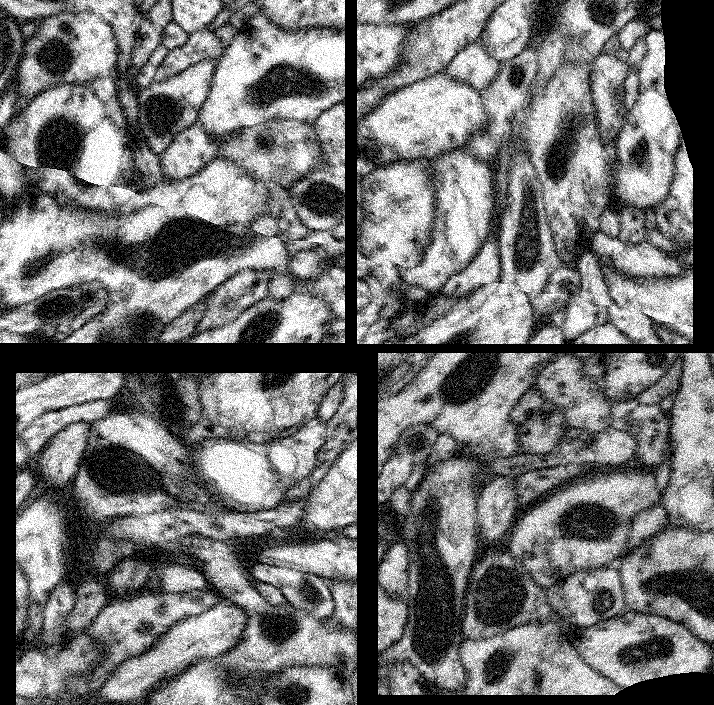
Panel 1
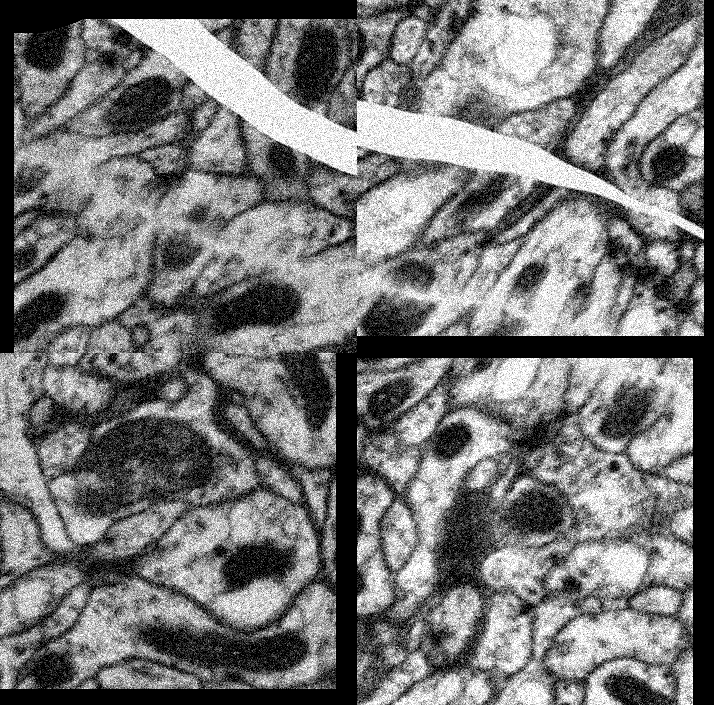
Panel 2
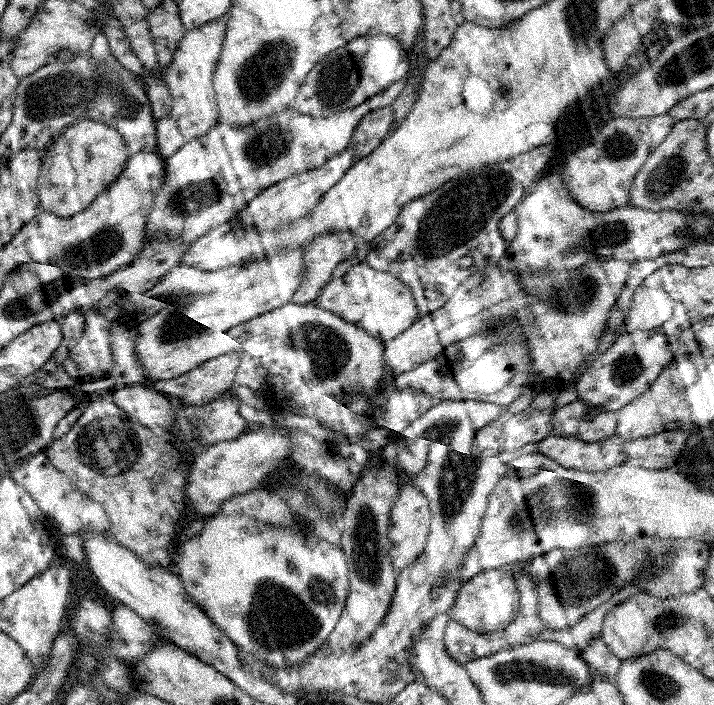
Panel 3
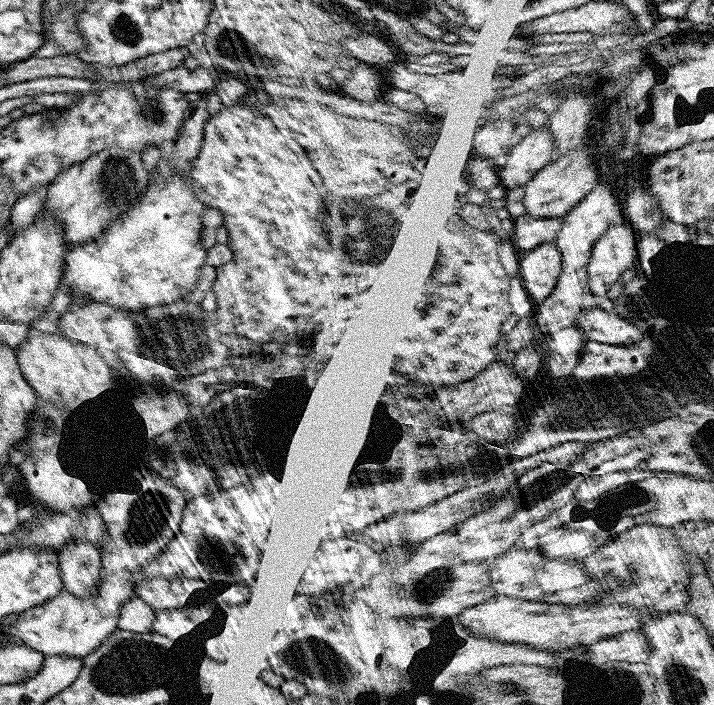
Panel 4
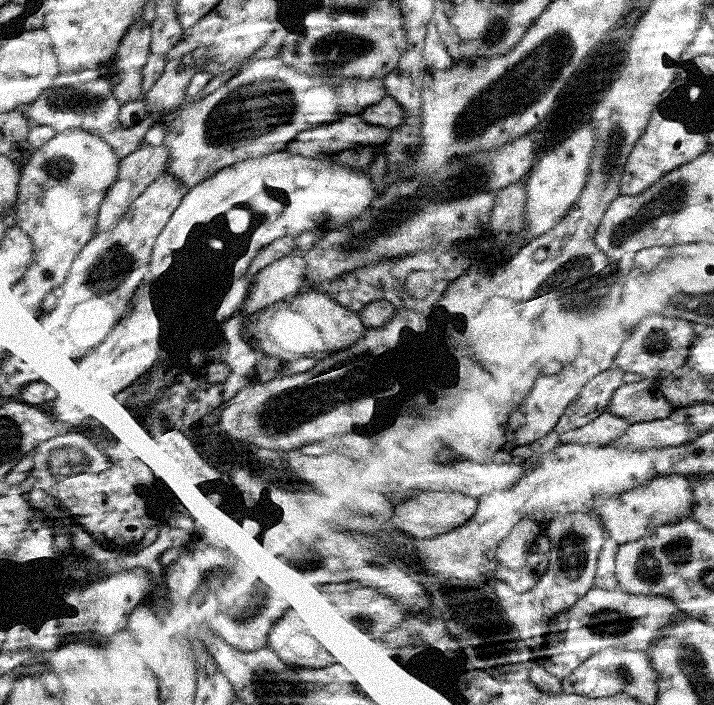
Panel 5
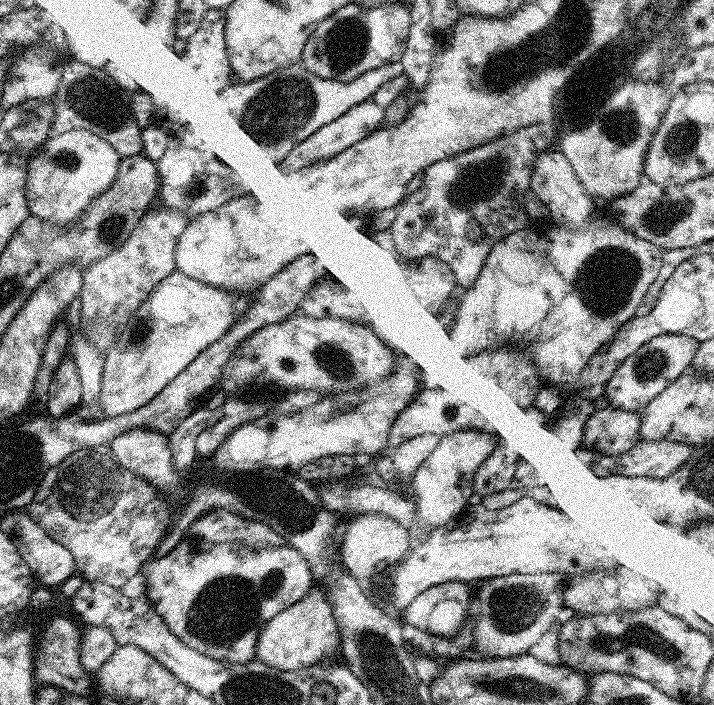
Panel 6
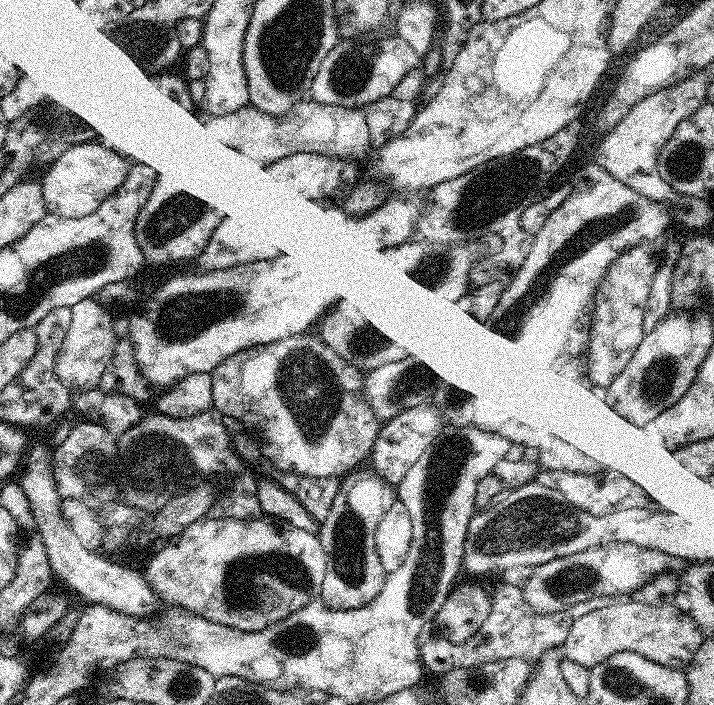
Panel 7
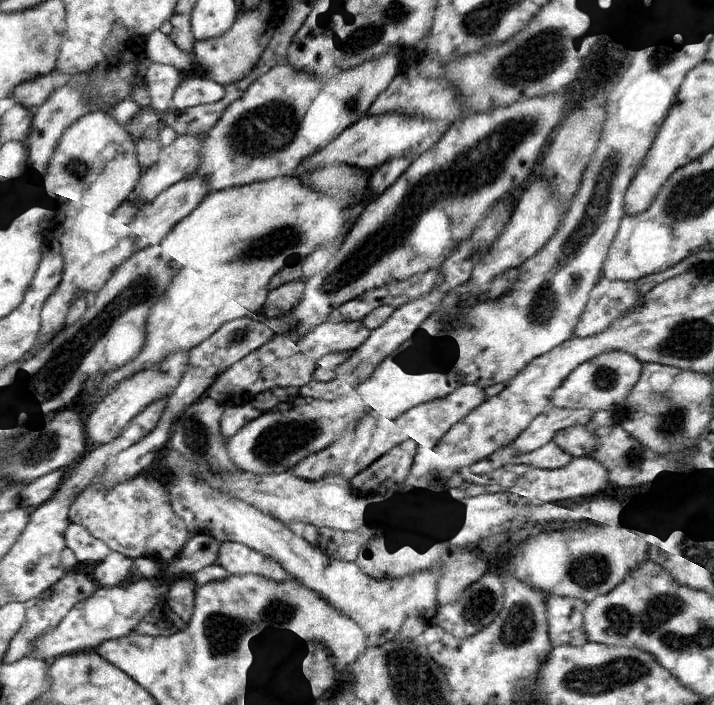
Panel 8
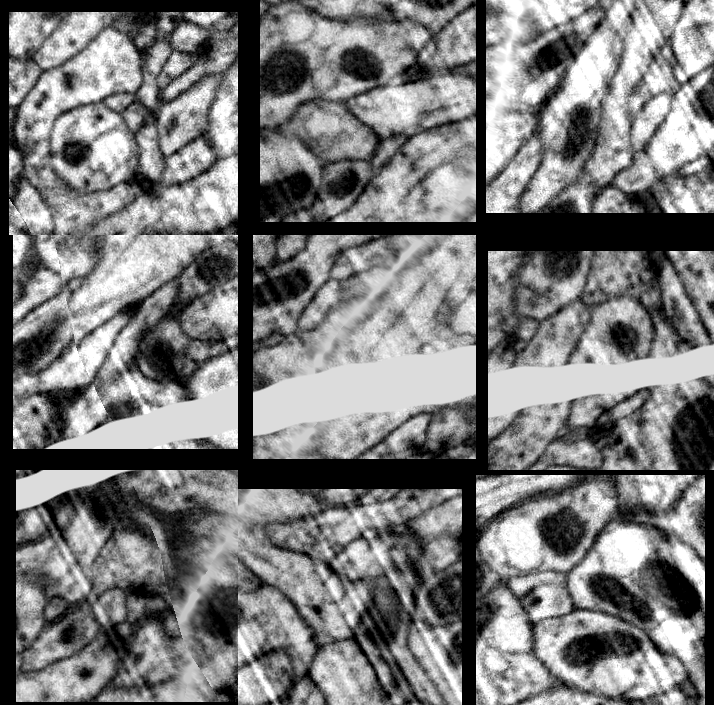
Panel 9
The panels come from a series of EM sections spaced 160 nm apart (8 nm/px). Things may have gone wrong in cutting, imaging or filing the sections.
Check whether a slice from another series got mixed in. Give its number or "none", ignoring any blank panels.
4

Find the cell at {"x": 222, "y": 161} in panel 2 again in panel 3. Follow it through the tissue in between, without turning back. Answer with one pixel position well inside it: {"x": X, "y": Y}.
{"x": 190, "y": 80}

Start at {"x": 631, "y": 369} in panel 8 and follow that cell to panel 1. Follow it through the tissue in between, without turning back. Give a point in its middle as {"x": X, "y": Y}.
{"x": 639, "y": 357}

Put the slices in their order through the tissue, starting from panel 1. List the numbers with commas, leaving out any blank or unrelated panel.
1, 9, 8, 5, 6, 3, 7, 2

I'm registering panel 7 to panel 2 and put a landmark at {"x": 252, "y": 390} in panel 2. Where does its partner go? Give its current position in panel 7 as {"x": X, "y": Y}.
{"x": 254, "y": 418}

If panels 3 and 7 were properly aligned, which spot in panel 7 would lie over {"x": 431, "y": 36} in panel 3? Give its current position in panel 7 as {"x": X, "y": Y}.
{"x": 440, "y": 41}

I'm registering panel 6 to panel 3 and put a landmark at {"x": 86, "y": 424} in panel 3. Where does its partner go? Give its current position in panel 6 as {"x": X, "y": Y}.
{"x": 73, "y": 467}

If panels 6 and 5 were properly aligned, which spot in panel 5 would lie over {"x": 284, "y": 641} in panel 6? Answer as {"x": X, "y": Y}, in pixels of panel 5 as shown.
{"x": 352, "y": 608}

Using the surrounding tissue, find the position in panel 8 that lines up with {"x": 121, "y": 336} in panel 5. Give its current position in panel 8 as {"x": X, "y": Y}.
{"x": 161, "y": 356}

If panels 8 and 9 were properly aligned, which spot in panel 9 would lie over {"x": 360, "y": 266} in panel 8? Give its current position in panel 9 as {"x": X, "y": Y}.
{"x": 377, "y": 211}

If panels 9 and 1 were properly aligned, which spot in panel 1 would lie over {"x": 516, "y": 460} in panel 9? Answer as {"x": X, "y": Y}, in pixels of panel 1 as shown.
{"x": 538, "y": 446}

